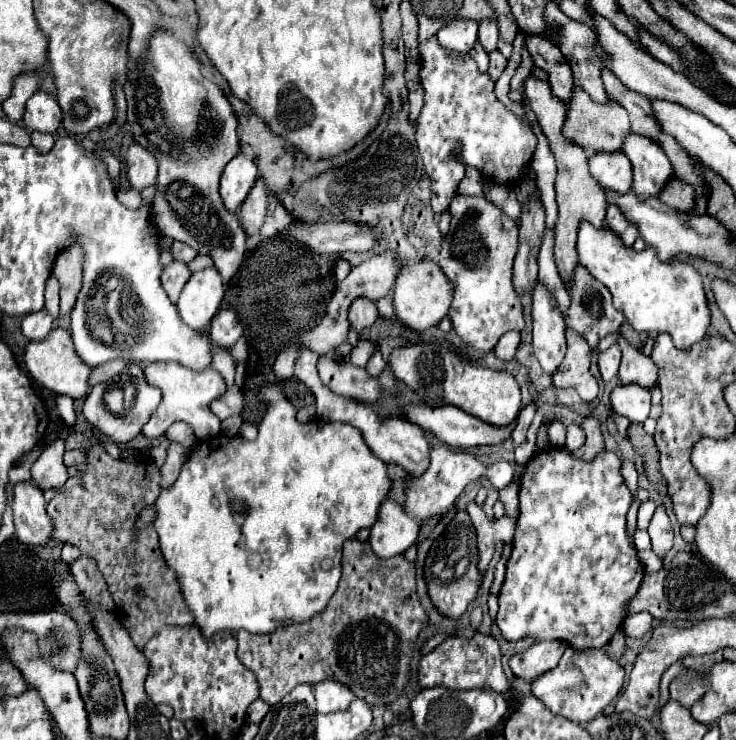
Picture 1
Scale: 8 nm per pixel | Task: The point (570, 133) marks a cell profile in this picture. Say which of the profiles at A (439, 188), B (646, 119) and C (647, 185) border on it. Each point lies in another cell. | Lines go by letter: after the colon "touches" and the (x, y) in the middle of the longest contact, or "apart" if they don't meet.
A: apart
B: touches (625, 111)
C: touches (625, 139)

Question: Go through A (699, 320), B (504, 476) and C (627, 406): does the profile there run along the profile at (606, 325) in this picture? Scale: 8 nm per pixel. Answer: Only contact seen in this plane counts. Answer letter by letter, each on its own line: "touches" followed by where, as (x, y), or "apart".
A: touches (606, 288)
B: apart
C: apart

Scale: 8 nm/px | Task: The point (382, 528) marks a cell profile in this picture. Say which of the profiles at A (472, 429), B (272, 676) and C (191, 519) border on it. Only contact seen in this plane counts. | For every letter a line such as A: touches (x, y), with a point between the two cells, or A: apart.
A: apart
B: touches (378, 555)
C: touches (377, 512)

